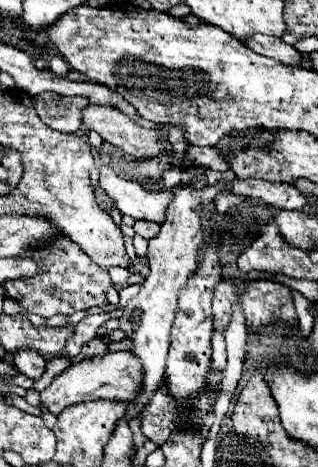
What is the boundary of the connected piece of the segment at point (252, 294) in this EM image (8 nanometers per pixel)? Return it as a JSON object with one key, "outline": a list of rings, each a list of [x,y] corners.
{"outline":[[[222,281],[216,291],[214,291],[214,329],[224,331],[230,323],[230,313],[232,313],[232,303],[240,303],[246,313],[246,325],[252,331],[262,329],[266,323],[272,319],[284,319],[288,325],[296,323],[296,311],[292,303],[292,293],[286,285],[272,283],[272,281]]]}

